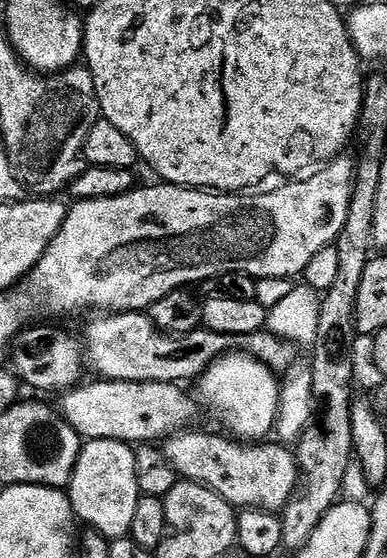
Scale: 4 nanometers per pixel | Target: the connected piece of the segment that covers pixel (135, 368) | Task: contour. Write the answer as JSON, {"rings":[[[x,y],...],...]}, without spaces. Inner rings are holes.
{"rings":[[[145,312],[106,313],[94,318],[97,319],[86,328],[83,337],[83,362],[101,380],[192,383],[215,359],[230,352],[249,354],[274,372],[288,371],[295,362],[293,343],[277,338],[266,329],[256,330],[254,334],[220,334],[204,328],[190,334],[164,334]]]}

